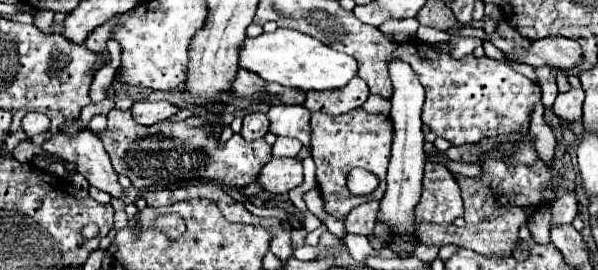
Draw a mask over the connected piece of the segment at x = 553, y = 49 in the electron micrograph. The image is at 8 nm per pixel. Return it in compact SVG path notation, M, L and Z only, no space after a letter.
M547 37L533 41L527 49L513 49L511 53L505 53L509 61L515 63L527 63L531 67L559 67L563 71L575 67L581 63L581 47L577 41L565 39L565 37Z

